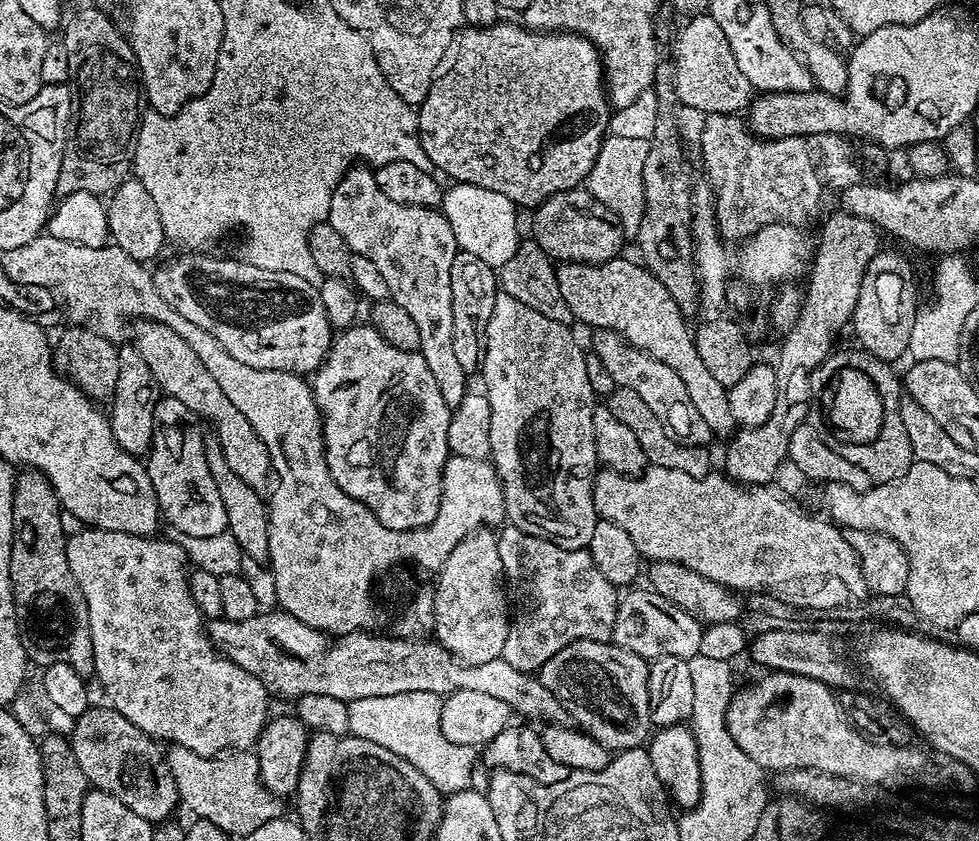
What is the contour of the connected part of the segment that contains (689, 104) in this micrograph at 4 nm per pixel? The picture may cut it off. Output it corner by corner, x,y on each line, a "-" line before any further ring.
707,14
694,16
680,32
676,40
676,99
685,108
693,108
705,114
739,113
749,107
754,96
750,82
746,82
746,74
738,70
738,62
734,58
734,50
730,50
730,42
726,42
726,34
718,27
718,22

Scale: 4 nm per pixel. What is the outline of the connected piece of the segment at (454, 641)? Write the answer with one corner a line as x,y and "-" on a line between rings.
487,527
468,532
447,556
436,579
432,608
435,641
466,665
482,665
499,659
506,644
510,604
503,584
497,533

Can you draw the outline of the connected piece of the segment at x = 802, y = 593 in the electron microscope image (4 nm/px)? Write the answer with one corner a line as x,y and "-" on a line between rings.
649,467
639,476
600,470
592,481
596,514
599,519
622,526
622,530
630,534
641,557
652,562
669,560
681,564
702,574
702,578
718,582
740,594
768,593
802,608
810,604
808,584
814,583
817,576
820,580
837,580
849,592
849,597
864,598
869,595
862,566
847,535
831,519
819,520
816,516
807,516
791,508
787,504
789,501
771,487
745,486
737,484
727,475
719,475
699,477
682,474
682,470
654,467

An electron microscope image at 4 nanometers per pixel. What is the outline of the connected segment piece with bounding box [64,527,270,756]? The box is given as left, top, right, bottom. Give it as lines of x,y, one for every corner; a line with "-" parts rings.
85,527
84,532
76,532
67,537
64,545
66,552
66,562
70,564
70,574
78,582
82,594
86,598
86,610
90,618
90,634
92,635
92,657
96,667
95,679
100,679
100,684
104,687
104,692
108,695
107,703
116,708
119,714
124,714
126,718
138,726
148,736
157,742
172,740
175,747
192,750
199,756
218,756
227,753
229,750
248,750
255,745
260,738
260,731
270,719
268,703
270,697
267,690
254,678
254,674
246,674
234,662
225,660
219,652
212,646
206,631
205,617
201,616
198,606
194,606
194,598
190,598
188,589
189,569
184,568
184,548
180,544
175,544
172,540
160,540
156,536
135,536
125,532
115,532
114,530
102,530
101,528

